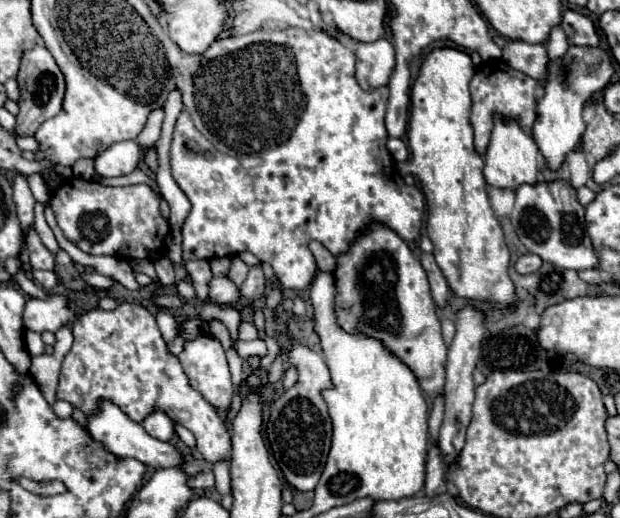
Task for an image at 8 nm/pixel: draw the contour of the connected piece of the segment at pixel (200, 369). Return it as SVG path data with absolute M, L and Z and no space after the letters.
M205 333L201 337L185 341L183 351L177 355L177 359L181 361L183 371L189 377L189 385L195 391L199 391L205 397L205 401L211 403L215 409L227 411L231 405L231 397L233 397L233 385L231 385L231 373L229 373L225 349L221 347L221 343L213 335Z

